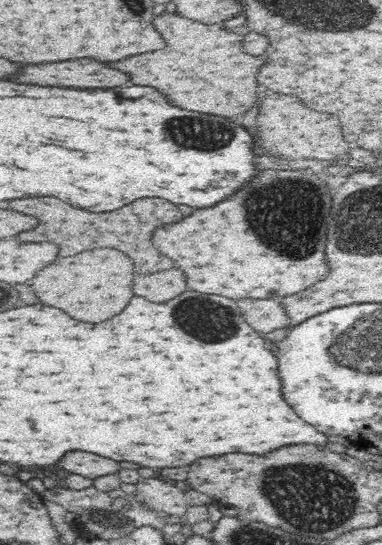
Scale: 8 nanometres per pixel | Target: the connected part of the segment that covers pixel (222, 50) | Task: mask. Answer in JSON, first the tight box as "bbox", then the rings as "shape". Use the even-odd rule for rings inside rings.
{"bbox":[107,16,261,118],"shape":[[[155,16],[155,30],[163,36],[165,48],[137,54],[119,62],[109,62],[107,66],[125,72],[135,86],[151,86],[161,92],[171,106],[193,110],[209,116],[231,118],[247,112],[255,102],[255,74],[261,66],[261,58],[243,54],[241,36],[229,34],[219,26],[205,26],[183,16]]]}

